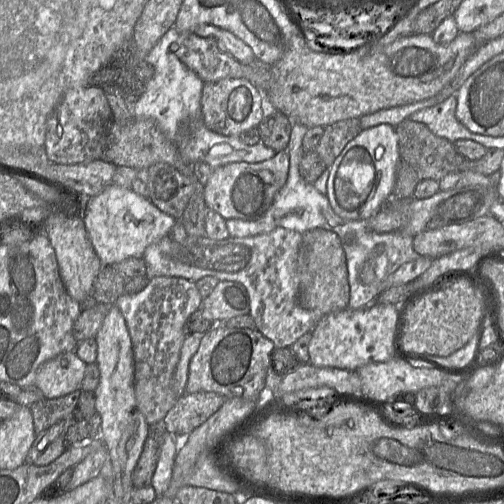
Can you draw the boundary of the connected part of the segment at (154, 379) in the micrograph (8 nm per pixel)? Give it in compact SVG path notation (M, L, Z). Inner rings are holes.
M157 276L151 278L146 287L136 294L121 295L114 303L121 311L131 338L134 359L134 393L139 411L151 426L162 422L175 405L177 396L172 390L172 377L180 359L180 351L187 336L186 322L202 304L202 297L196 284L181 277Z

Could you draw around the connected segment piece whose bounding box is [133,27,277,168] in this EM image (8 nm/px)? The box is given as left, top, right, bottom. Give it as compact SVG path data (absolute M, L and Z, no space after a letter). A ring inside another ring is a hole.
M171 27L146 55L153 71L144 90L134 103L134 119L153 119L189 164L204 162L216 168L234 162L258 163L271 159L277 152L261 141L255 145L243 143L238 136L224 136L209 130L203 120L201 93L204 82L181 63L171 50L179 32Z

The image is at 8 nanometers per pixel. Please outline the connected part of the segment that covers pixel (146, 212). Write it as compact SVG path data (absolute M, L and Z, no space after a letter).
M114 183L92 197L81 197L80 216L84 223L88 240L103 266L115 265L128 258L142 258L145 249L153 242L168 235L175 222L173 217L161 212L147 198L132 189Z

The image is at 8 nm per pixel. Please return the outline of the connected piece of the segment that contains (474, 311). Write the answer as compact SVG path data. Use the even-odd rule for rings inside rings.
M459 278L446 284L442 289L430 292L411 304L404 313L402 347L406 351L421 355L446 357L465 346L480 328L487 314L487 299L484 292L471 280Z

